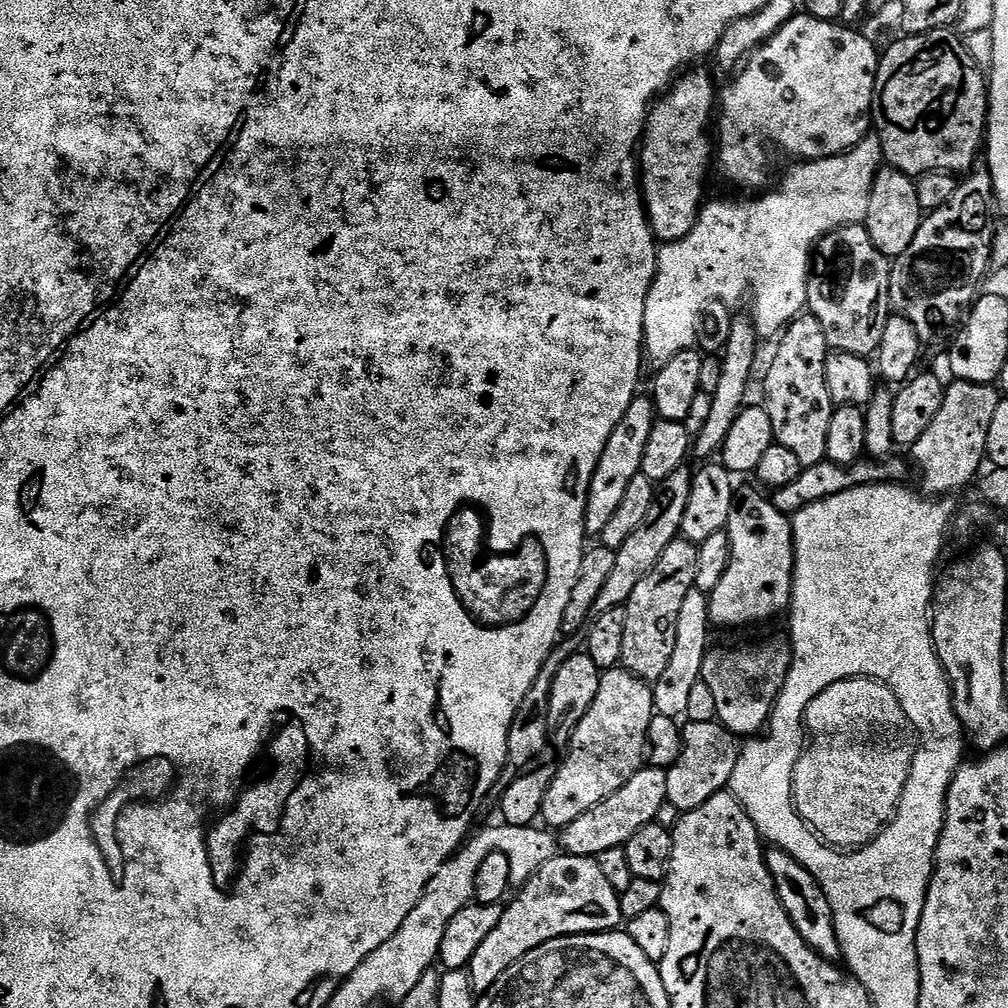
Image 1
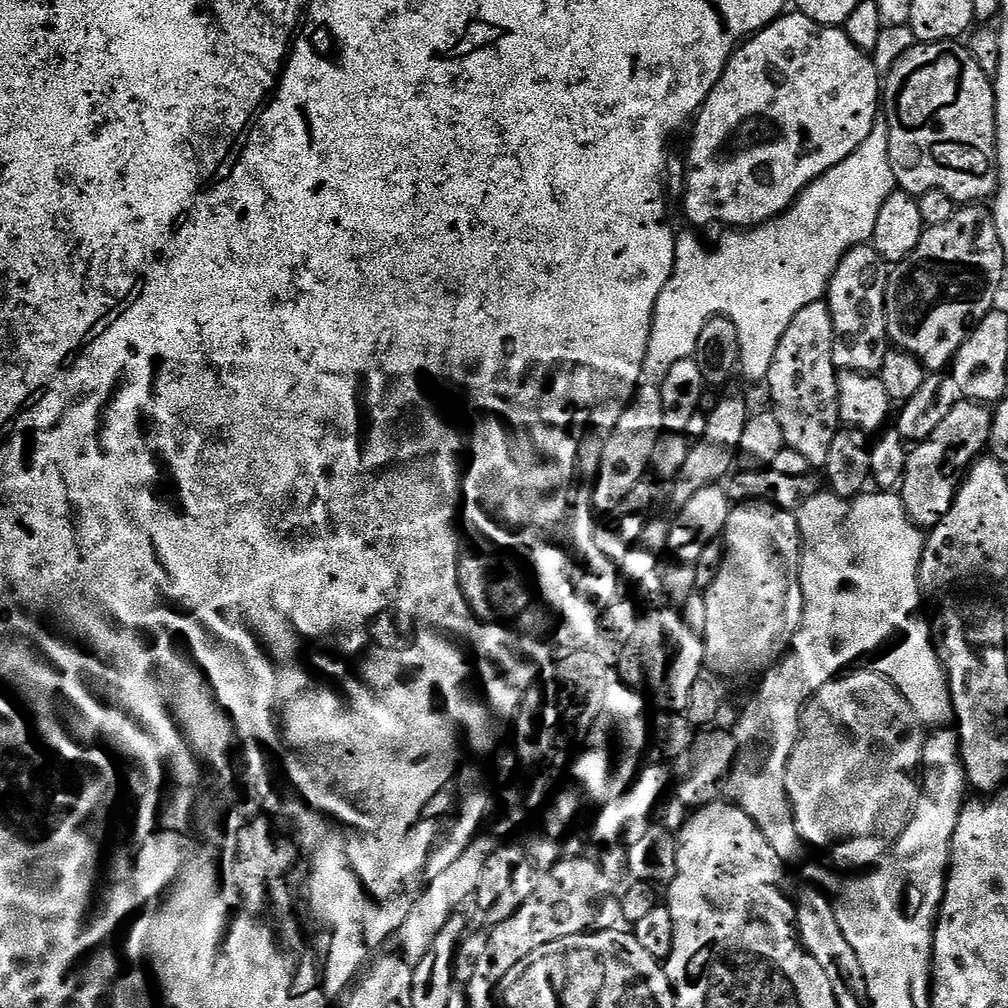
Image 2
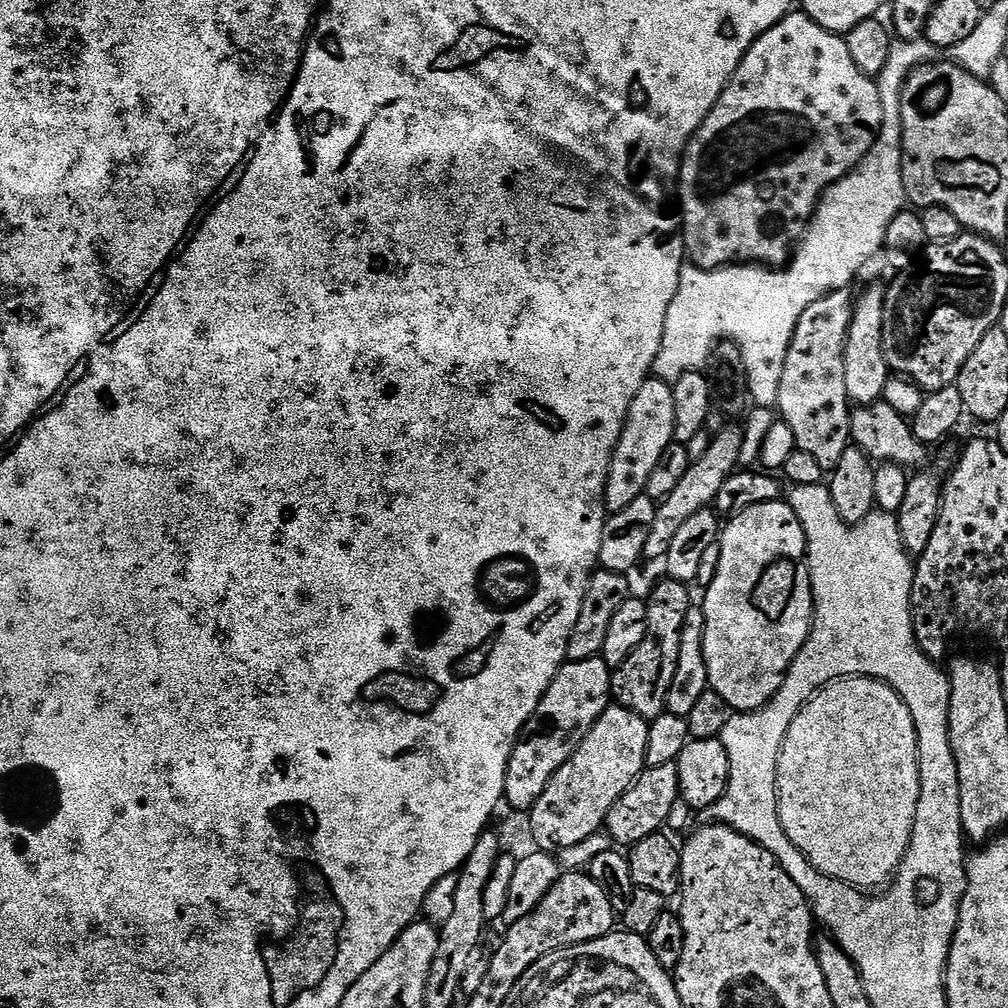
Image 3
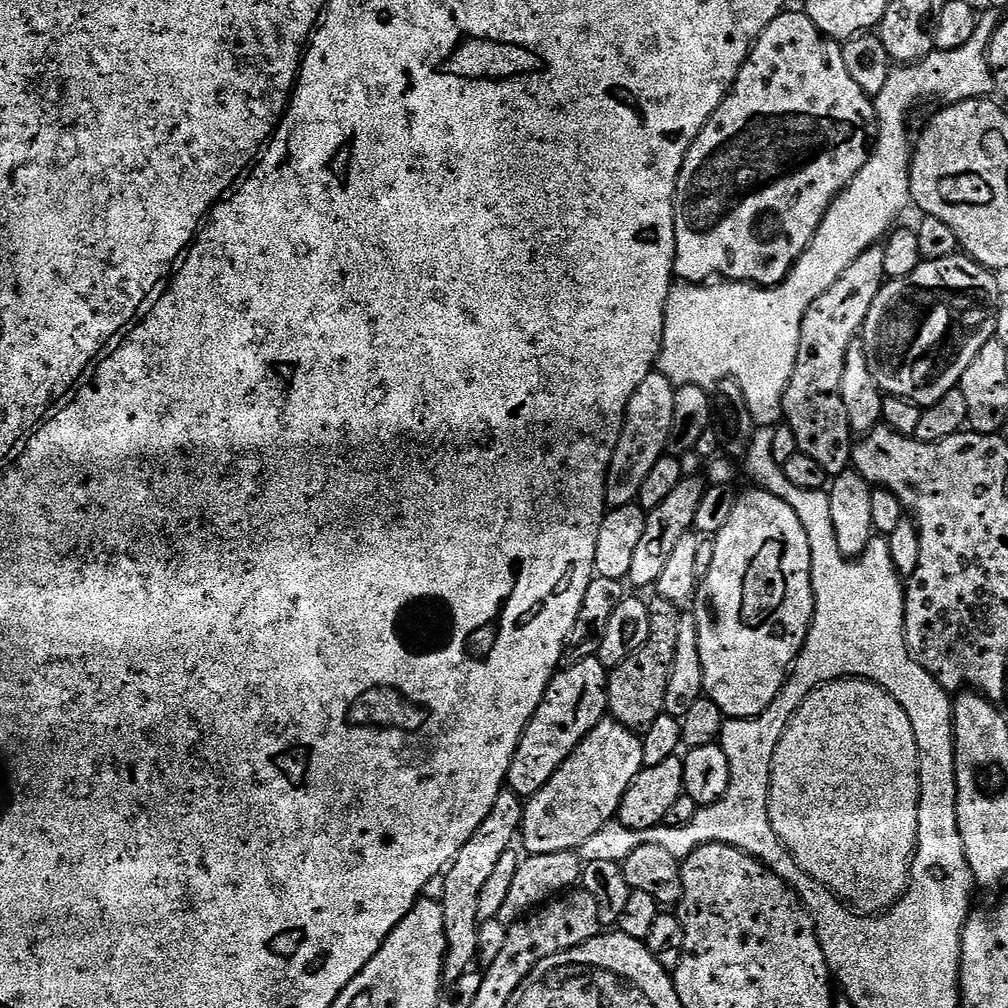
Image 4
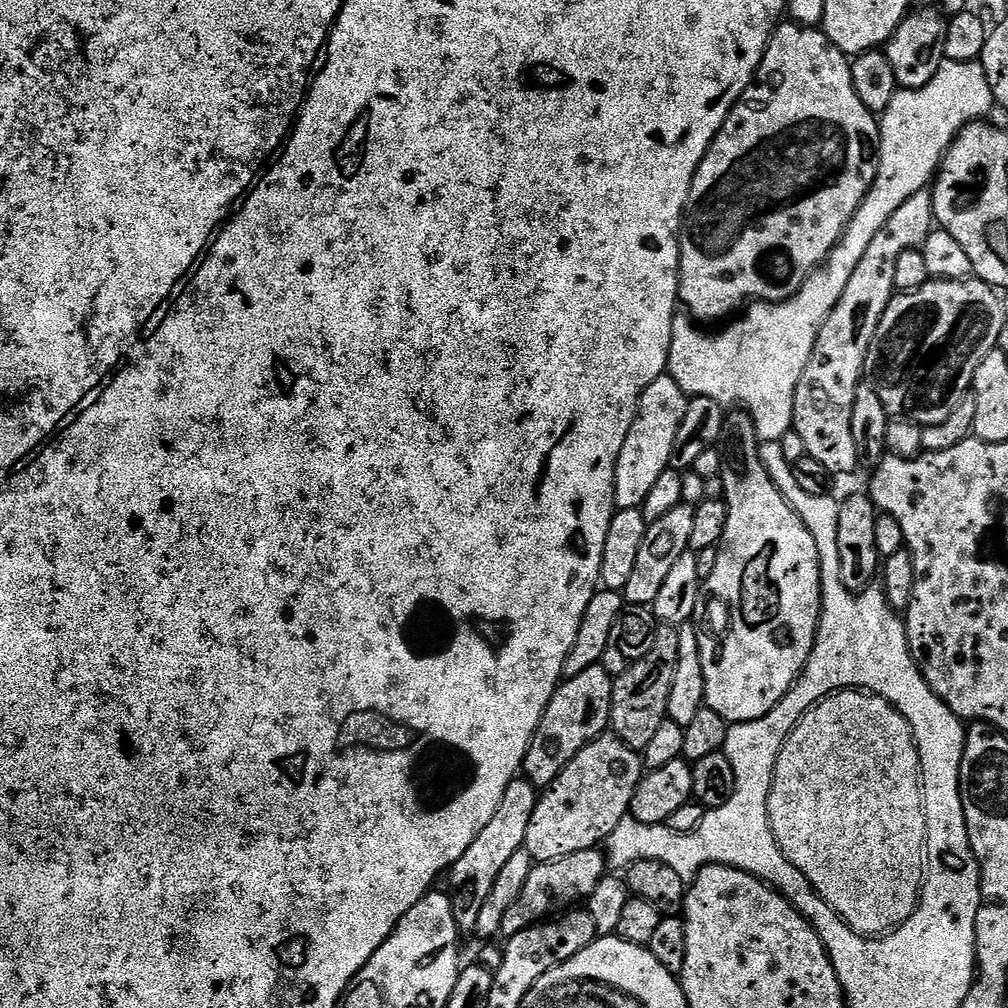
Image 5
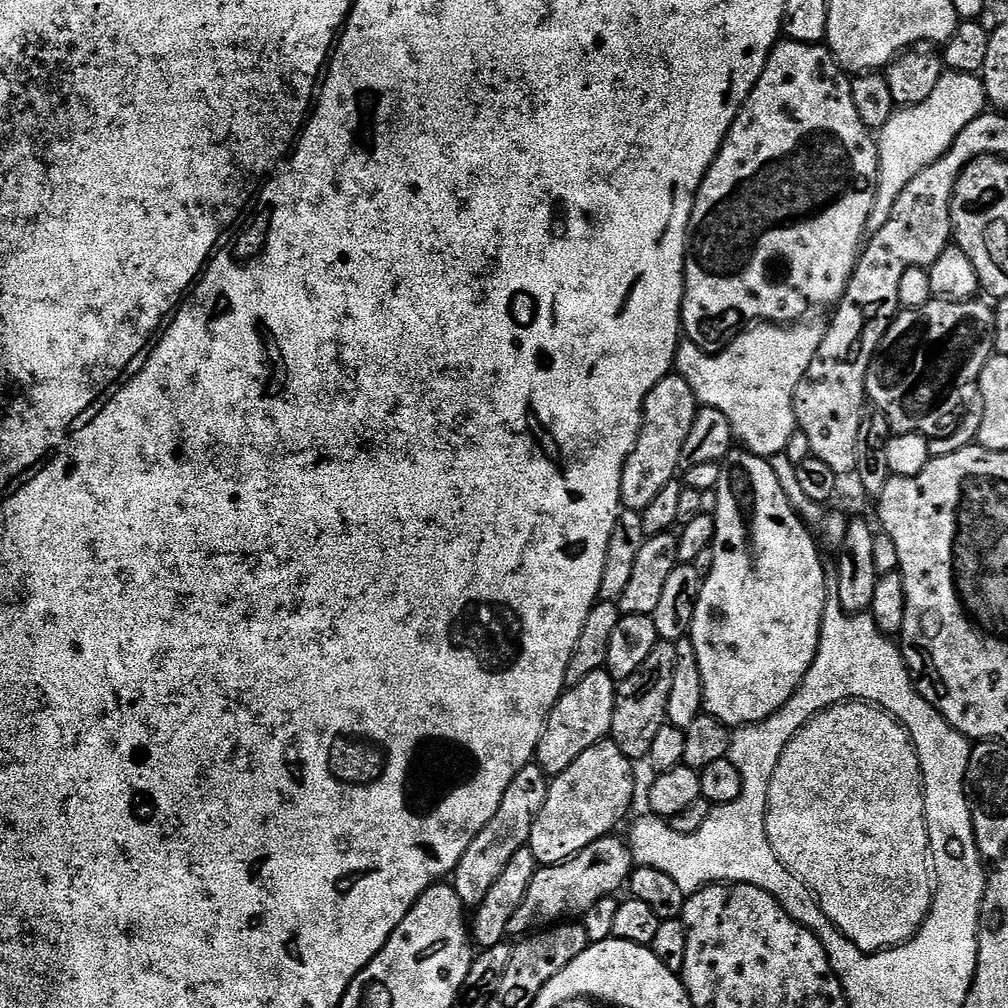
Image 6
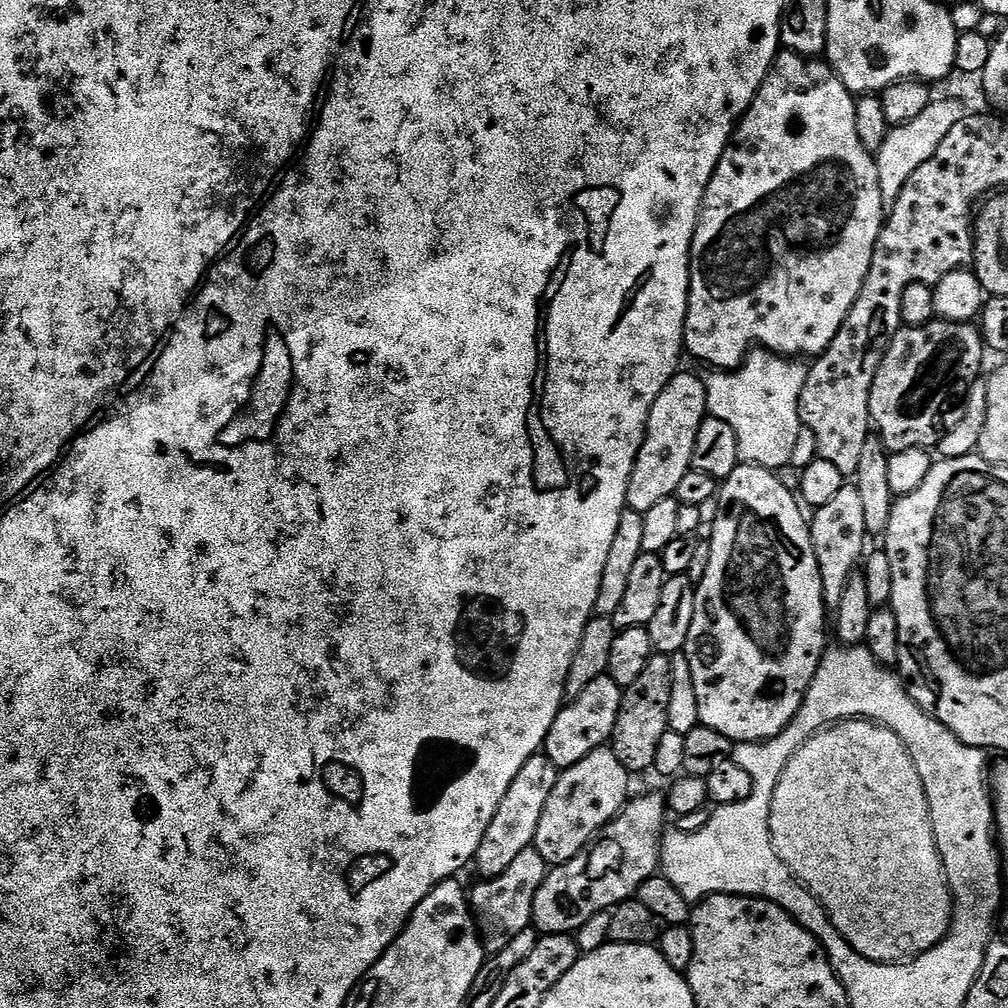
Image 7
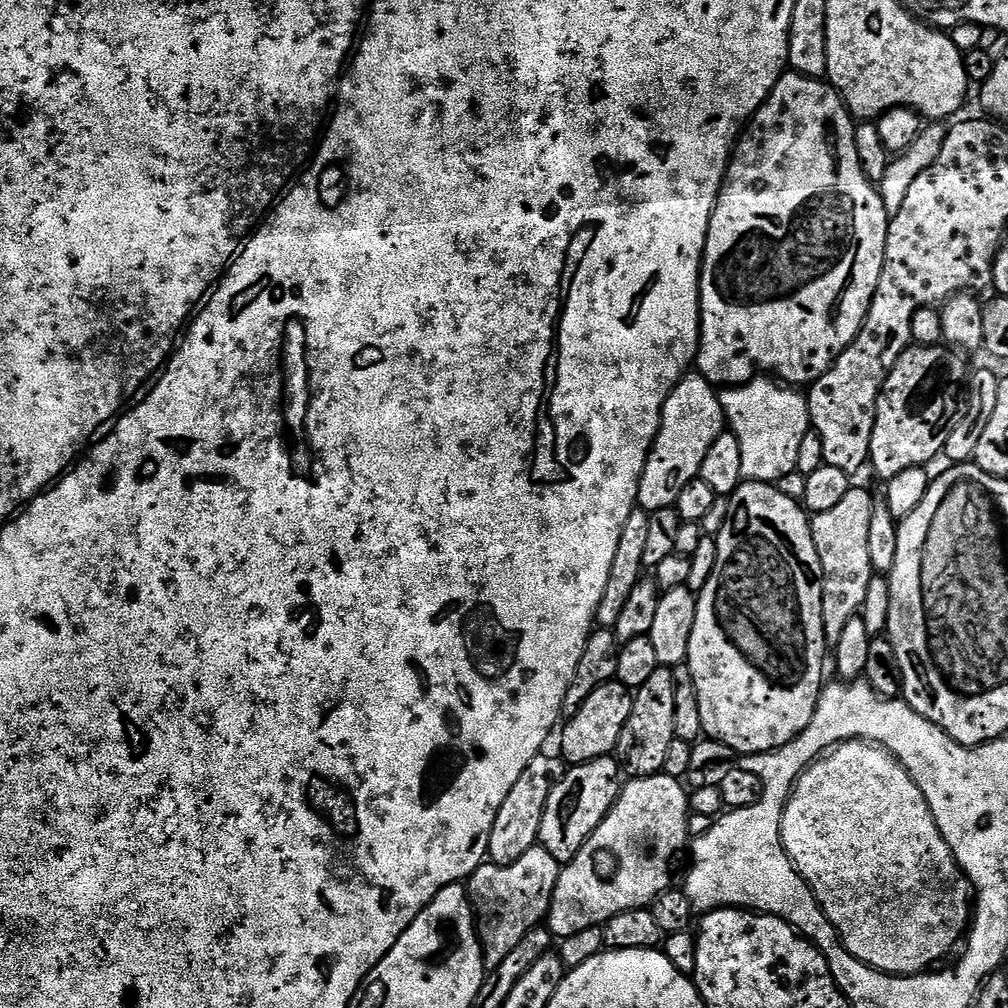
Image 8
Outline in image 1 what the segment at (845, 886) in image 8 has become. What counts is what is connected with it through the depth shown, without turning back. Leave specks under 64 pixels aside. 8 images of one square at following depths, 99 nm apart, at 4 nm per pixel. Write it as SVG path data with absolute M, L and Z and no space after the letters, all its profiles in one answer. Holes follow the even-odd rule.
M854 676L822 690L804 712L804 722L806 743L796 763L792 783L792 795L796 798L800 817L825 844L837 850L863 848L892 821L902 790L906 790L906 778L910 778L918 747L910 714L902 710L902 702L898 702L887 684L866 676Z

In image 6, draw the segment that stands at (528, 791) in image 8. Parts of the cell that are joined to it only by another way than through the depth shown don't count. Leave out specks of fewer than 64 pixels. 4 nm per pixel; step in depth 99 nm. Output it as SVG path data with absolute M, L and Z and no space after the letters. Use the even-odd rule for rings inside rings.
M533 762L522 766L518 774L506 786L506 794L502 794L502 802L498 802L498 810L494 810L494 818L486 822L486 826L476 835L474 842L462 854L450 883L455 888L458 898L465 909L474 910L486 902L486 894L490 894L494 882L502 878L502 870L510 863L510 858L518 854L518 850L528 847L528 839L534 830L534 822L546 806L546 794L550 777L540 769L540 765Z

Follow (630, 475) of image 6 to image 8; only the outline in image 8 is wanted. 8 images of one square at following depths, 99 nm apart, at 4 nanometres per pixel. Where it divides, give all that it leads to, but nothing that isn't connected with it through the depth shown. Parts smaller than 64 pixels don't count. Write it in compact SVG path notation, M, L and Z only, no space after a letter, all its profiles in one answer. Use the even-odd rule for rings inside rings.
M688 374L679 380L666 398L660 415L660 429L648 452L648 461L638 482L637 505L645 512L675 508L678 494L700 475L702 458L714 444L714 438L726 431L720 397L711 380L699 374Z

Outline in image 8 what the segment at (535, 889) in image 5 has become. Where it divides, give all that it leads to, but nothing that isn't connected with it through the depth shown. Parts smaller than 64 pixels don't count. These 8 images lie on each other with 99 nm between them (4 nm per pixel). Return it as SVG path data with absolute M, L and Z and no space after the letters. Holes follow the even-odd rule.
M638 776L629 779L621 787L620 797L608 811L608 817L590 834L590 838L578 850L573 860L561 867L558 886L554 888L554 898L546 917L546 927L553 937L563 938L578 934L578 930L599 928L614 914L626 910L647 908L662 893L673 887L672 867L680 855L690 848L688 817L690 815L690 796L685 785L674 776Z

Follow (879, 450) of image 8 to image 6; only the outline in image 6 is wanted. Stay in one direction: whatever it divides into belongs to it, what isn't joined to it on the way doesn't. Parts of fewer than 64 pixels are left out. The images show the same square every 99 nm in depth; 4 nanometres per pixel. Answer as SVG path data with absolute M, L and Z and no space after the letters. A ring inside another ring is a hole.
M933 298L926 302L926 306L905 308L896 313L896 317L893 318L891 326L886 330L886 334L882 338L882 342L876 348L876 355L872 358L872 365L868 367L866 386L864 387L871 407L884 415L886 422L892 427L892 431L895 435L918 434L919 436L935 438L937 436L944 436L947 432L952 431L952 429L956 427L960 417L963 416L966 411L966 401L969 399L969 397L967 398L968 391L970 391L971 388L973 391L973 389L979 385L982 366L986 366L988 359L994 355L992 327L995 321L996 313L993 305L991 303L989 305L983 304L980 298L973 298L971 300L941 300L939 298Z

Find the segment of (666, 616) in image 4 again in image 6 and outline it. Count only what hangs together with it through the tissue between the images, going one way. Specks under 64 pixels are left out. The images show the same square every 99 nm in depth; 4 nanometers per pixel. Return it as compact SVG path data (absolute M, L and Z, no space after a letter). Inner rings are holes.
M661 640L650 650L650 658L630 674L630 678L619 681L616 685L614 702L614 722L610 739L616 743L618 750L626 754L633 762L647 761L650 745L658 730L668 723L666 702L670 702L670 685L674 683L674 666L676 665L676 645L670 640Z

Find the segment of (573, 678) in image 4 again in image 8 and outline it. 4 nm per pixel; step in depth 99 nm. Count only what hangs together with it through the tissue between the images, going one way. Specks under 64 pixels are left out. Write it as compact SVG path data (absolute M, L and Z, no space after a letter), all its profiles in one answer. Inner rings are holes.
M617 679L598 686L598 690L594 690L594 694L582 702L578 714L567 717L568 725L559 729L559 755L569 765L585 764L594 758L612 756L618 746L618 738L622 738L622 726L626 726L626 718L630 718L632 697L633 693Z

